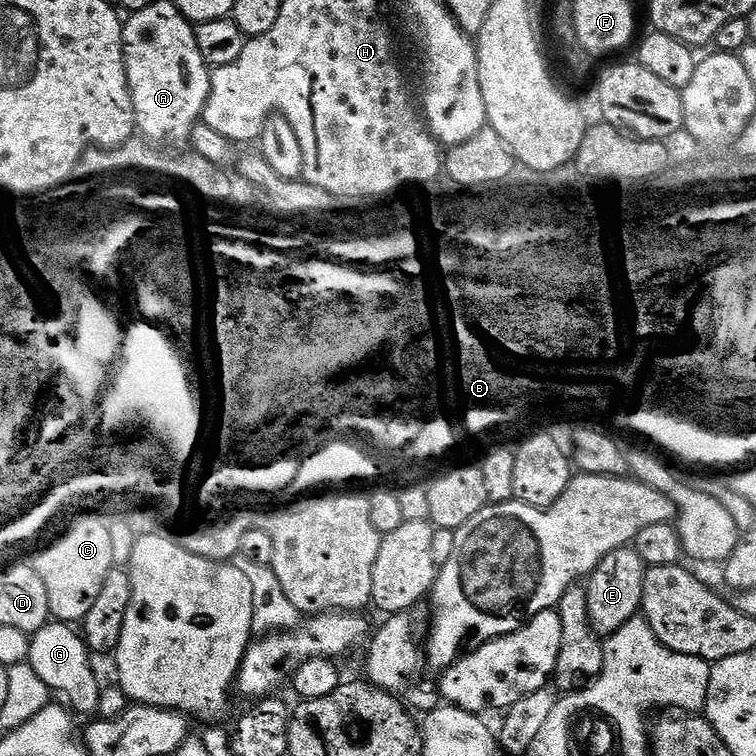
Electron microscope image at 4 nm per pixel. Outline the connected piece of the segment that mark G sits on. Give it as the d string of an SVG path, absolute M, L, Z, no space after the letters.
M49 622L33 633L28 666L44 684L56 692L64 692L67 698L76 702L73 711L79 716L97 715L102 684L98 682L92 668L91 651L85 639L71 626L63 622Z

